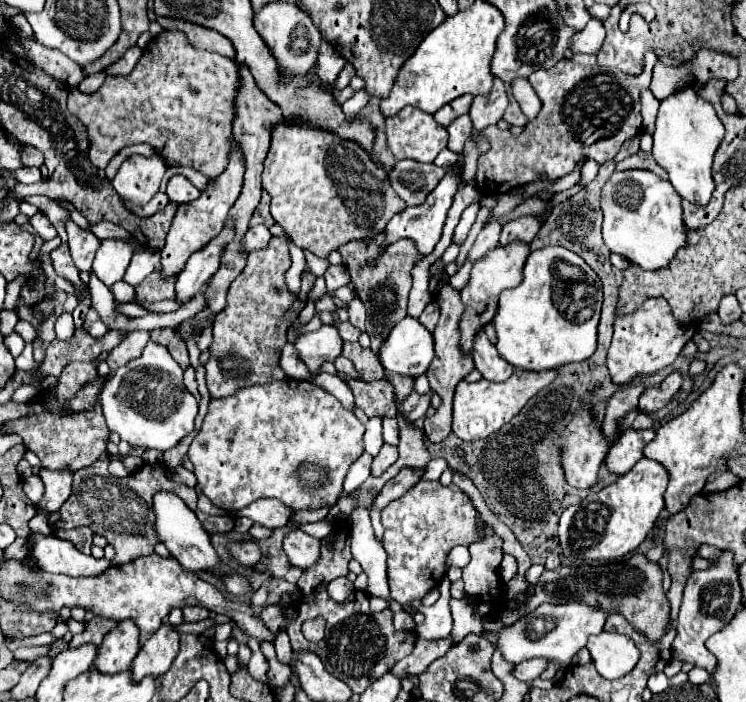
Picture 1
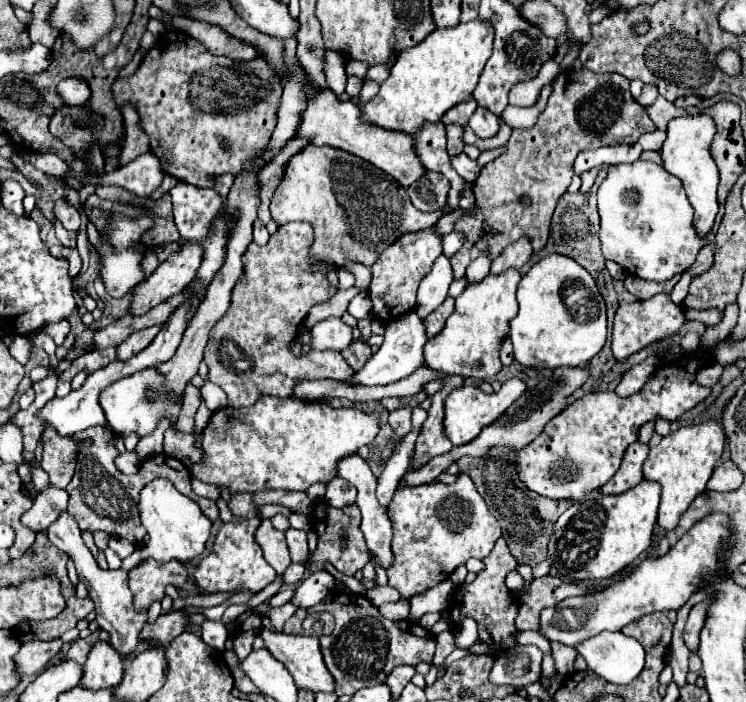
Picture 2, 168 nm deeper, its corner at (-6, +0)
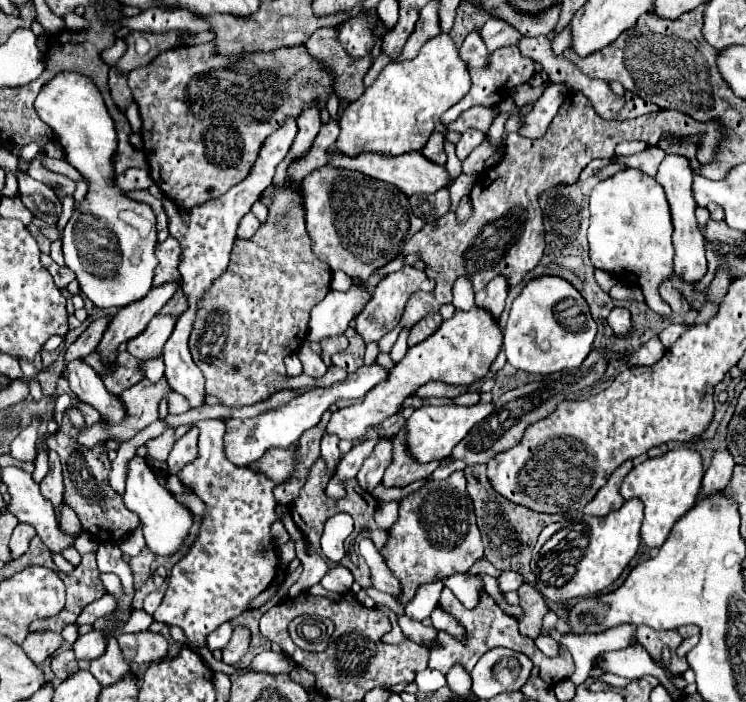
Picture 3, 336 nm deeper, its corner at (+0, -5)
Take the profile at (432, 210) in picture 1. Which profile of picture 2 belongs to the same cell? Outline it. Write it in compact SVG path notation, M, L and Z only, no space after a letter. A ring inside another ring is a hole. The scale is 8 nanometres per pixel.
M427 227L415 233L403 233L393 245L389 245L377 261L371 265L373 281L369 285L369 297L373 301L373 315L383 323L393 321L393 315L401 315L415 309L417 303L417 287L421 279L431 271L435 259L443 253L443 237L435 231L435 227ZM387 315L391 317L385 317Z

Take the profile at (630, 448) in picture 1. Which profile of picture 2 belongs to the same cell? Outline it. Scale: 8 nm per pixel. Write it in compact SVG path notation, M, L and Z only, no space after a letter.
M639 441L631 443L623 455L621 467L611 477L611 481L601 487L601 491L605 495L611 495L611 493L623 493L633 485L637 485L643 479L643 463L647 459L647 453L649 453L649 445Z

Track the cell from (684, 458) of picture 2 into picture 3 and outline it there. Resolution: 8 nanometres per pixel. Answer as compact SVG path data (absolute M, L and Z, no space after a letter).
M685 446L671 450L665 456L649 458L627 474L627 478L621 484L623 500L639 498L645 506L645 518L641 524L643 546L659 548L667 540L673 528L673 522L679 520L687 512L687 508L691 508L697 502L697 496L701 490L701 478L703 478L701 456L695 450Z

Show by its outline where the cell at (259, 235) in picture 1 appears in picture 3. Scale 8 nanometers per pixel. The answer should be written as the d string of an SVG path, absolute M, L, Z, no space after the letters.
M249 212L241 218L241 224L237 228L237 238L251 238L251 234L255 234L257 228L259 228L259 220L255 218L253 212Z

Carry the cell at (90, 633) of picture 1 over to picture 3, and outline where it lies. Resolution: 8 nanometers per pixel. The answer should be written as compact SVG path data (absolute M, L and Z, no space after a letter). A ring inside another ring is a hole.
M65 650L65 652L57 652L55 656L53 656L53 660L51 660L51 670L53 670L53 674L55 674L55 678L57 678L57 682L63 682L63 680L67 680L69 676L73 676L77 670L87 670L87 662L77 662L75 660L75 654L73 654L73 650ZM69 664L77 664L77 668L69 668Z

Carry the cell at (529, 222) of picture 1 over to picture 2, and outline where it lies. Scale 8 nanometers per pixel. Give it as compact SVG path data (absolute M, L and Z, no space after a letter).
M523 235L519 241L515 241L515 243L511 243L511 245L507 245L503 249L503 253L493 261L491 273L501 273L501 271L505 271L509 267L517 267L519 269L521 265L525 265L529 261L531 255L533 255L531 241L529 241L529 237Z

